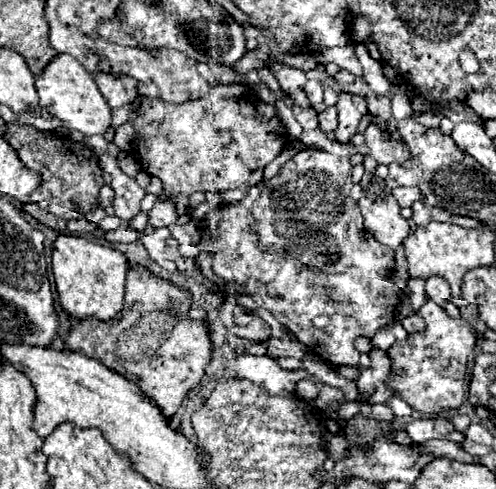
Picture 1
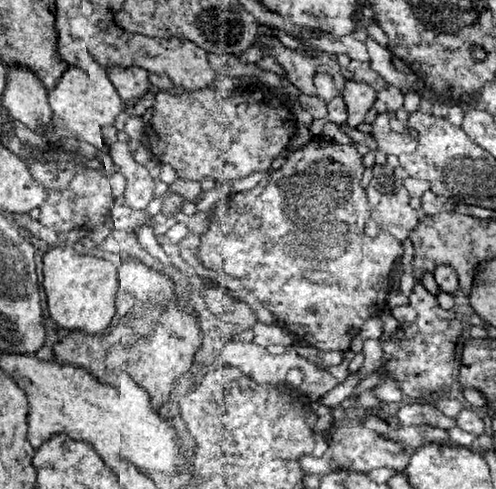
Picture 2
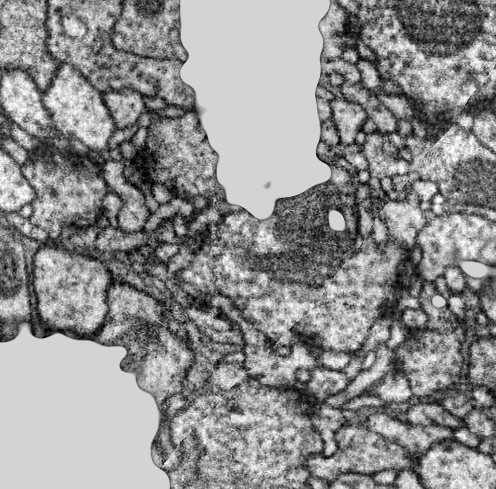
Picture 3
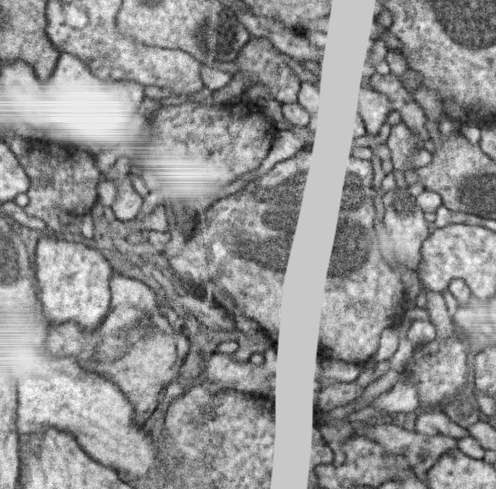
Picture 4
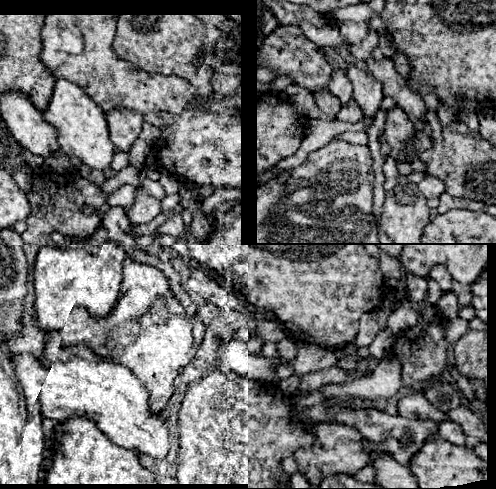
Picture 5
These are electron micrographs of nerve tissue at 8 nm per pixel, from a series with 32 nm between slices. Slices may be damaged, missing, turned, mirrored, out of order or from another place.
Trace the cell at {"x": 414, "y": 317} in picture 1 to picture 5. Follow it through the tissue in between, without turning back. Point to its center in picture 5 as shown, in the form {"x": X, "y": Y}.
{"x": 403, "y": 318}

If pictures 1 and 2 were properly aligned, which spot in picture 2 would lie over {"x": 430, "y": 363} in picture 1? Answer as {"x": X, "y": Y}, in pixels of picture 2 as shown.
{"x": 421, "y": 351}

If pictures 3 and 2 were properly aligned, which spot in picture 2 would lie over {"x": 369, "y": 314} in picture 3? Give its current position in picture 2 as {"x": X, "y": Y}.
{"x": 360, "y": 313}

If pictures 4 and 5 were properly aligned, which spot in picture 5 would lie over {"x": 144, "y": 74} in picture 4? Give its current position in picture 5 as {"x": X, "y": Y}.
{"x": 140, "y": 100}

